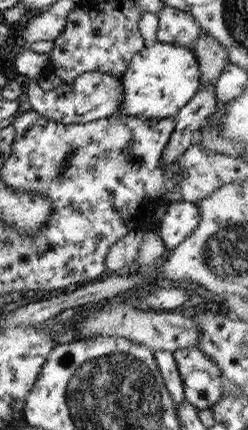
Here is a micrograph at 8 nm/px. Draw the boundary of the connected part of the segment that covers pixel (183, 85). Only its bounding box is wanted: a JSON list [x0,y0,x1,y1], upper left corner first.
[116,41,201,119]

